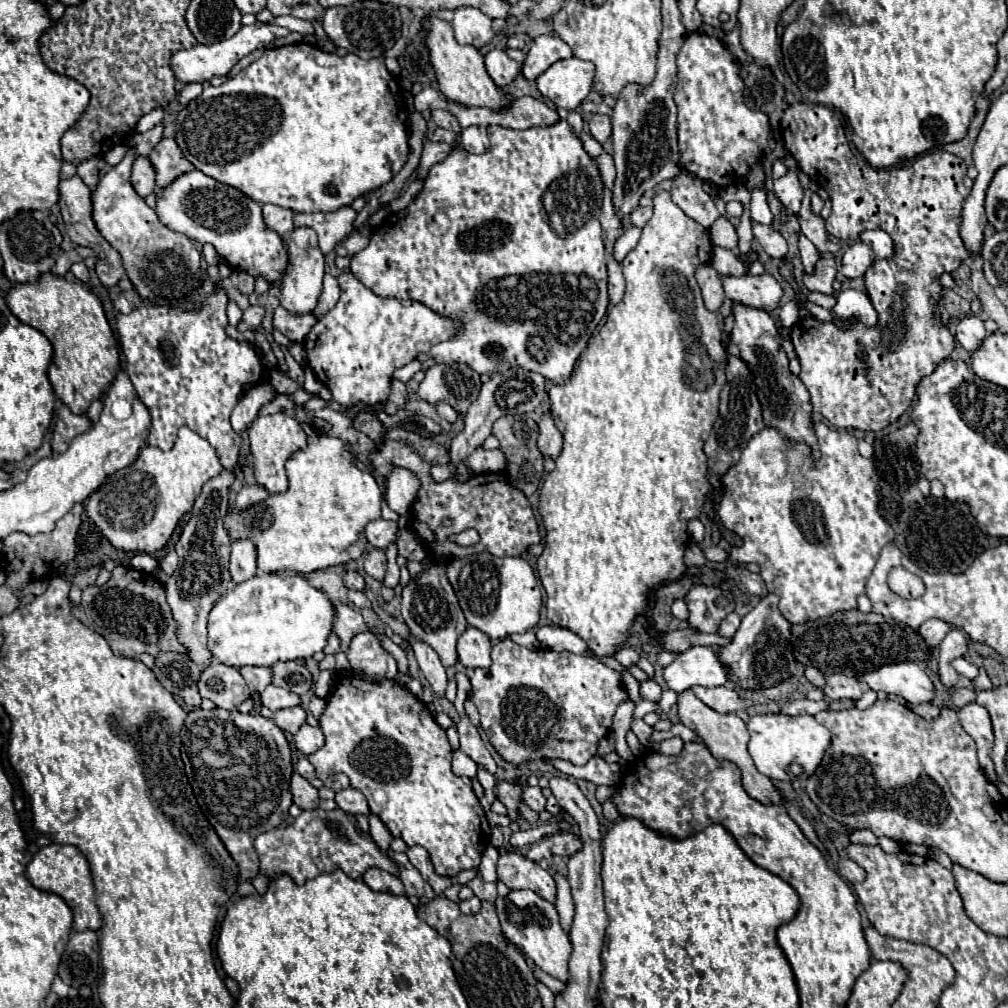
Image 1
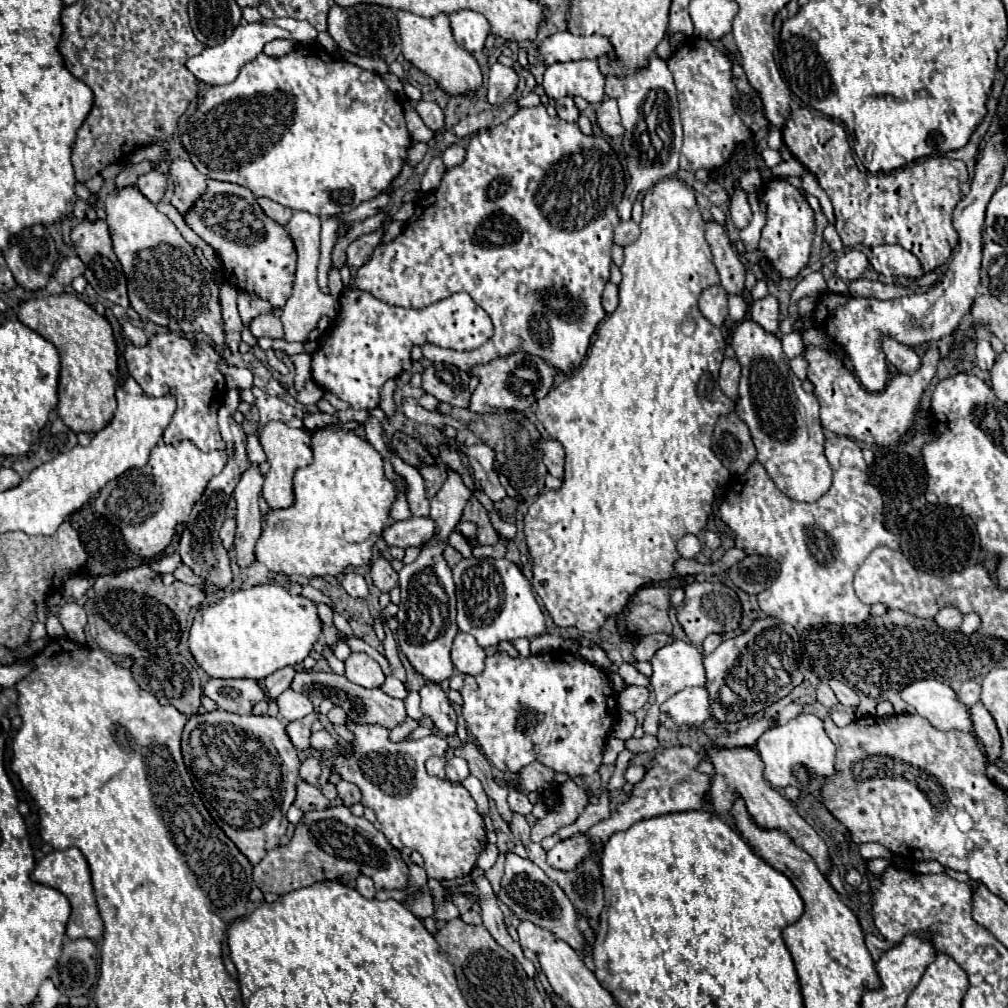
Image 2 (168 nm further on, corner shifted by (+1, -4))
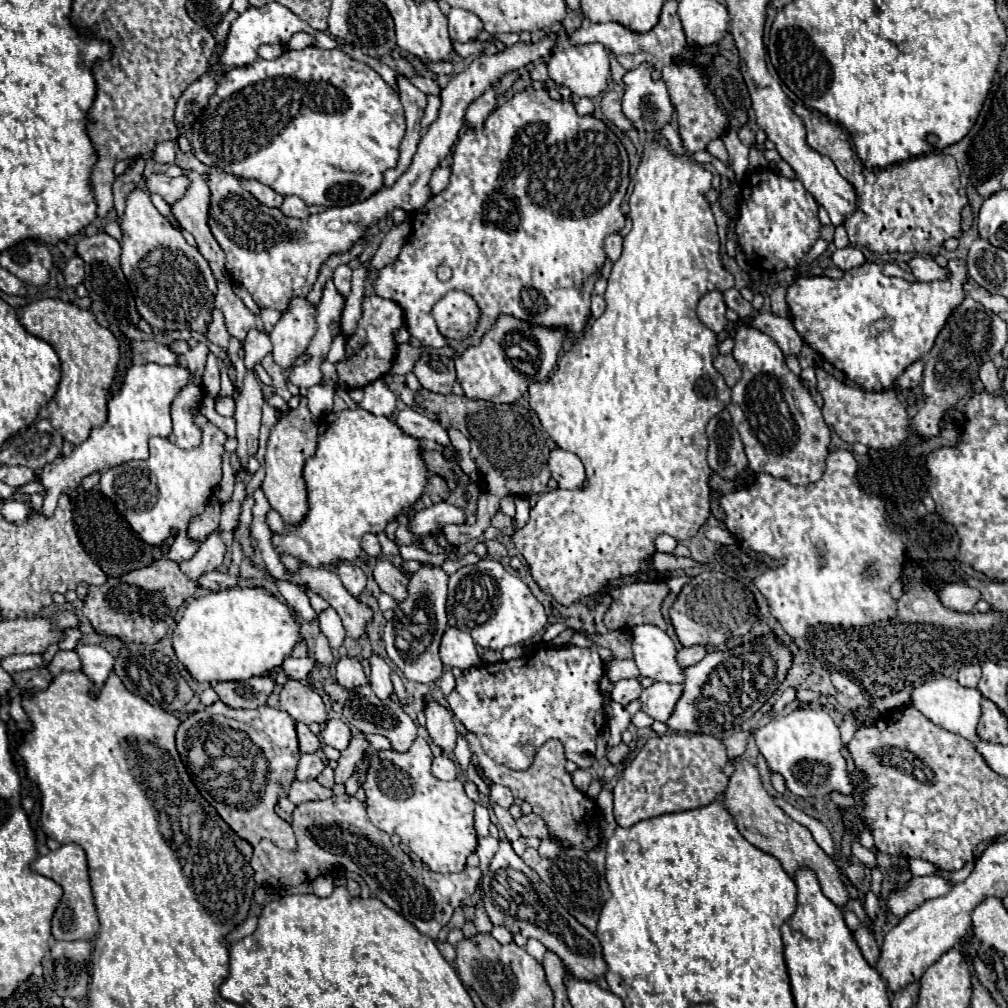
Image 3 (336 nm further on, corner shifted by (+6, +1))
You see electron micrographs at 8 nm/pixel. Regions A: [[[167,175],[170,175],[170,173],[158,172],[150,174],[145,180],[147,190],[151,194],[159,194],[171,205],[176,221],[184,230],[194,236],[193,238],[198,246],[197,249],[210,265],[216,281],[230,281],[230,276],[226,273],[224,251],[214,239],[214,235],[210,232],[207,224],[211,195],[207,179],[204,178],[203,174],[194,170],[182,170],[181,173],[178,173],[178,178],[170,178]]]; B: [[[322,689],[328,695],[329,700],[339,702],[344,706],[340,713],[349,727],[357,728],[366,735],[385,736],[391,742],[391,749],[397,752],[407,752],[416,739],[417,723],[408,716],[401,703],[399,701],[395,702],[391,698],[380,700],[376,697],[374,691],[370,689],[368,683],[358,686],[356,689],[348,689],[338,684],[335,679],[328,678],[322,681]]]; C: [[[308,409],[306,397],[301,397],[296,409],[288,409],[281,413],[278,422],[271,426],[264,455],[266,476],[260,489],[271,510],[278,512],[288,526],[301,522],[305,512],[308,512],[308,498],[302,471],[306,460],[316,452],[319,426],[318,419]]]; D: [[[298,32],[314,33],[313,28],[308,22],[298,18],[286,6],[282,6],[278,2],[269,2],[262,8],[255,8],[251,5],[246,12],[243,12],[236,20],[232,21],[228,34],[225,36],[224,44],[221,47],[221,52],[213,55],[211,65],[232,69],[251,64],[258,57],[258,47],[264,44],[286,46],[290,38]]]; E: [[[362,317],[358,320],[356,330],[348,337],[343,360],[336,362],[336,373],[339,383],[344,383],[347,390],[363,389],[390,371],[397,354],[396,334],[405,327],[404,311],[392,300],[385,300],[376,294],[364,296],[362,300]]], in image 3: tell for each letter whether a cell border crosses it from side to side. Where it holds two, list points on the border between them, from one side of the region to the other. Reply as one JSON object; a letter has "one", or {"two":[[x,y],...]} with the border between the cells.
{"A":{"two":[[181,172],[187,179],[188,185],[171,205]]},"B":"one","C":"one","D":"one","E":"one"}

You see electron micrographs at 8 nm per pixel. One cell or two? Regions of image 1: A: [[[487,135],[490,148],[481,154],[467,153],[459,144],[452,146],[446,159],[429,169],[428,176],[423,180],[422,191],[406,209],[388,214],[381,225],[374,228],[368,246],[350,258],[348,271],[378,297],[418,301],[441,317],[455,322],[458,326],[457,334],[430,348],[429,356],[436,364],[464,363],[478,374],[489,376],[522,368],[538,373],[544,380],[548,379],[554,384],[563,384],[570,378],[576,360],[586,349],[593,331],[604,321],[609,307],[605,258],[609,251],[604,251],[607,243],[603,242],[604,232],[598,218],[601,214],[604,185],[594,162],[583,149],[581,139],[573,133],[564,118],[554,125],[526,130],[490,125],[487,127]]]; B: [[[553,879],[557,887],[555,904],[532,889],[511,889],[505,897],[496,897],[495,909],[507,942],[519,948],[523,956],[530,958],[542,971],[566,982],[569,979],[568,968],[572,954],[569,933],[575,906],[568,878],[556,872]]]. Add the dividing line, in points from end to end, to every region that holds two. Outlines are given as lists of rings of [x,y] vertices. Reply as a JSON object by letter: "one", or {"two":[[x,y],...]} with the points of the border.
{"A":"one","B":{"two":[[555,904],[559,924],[568,934]]}}

